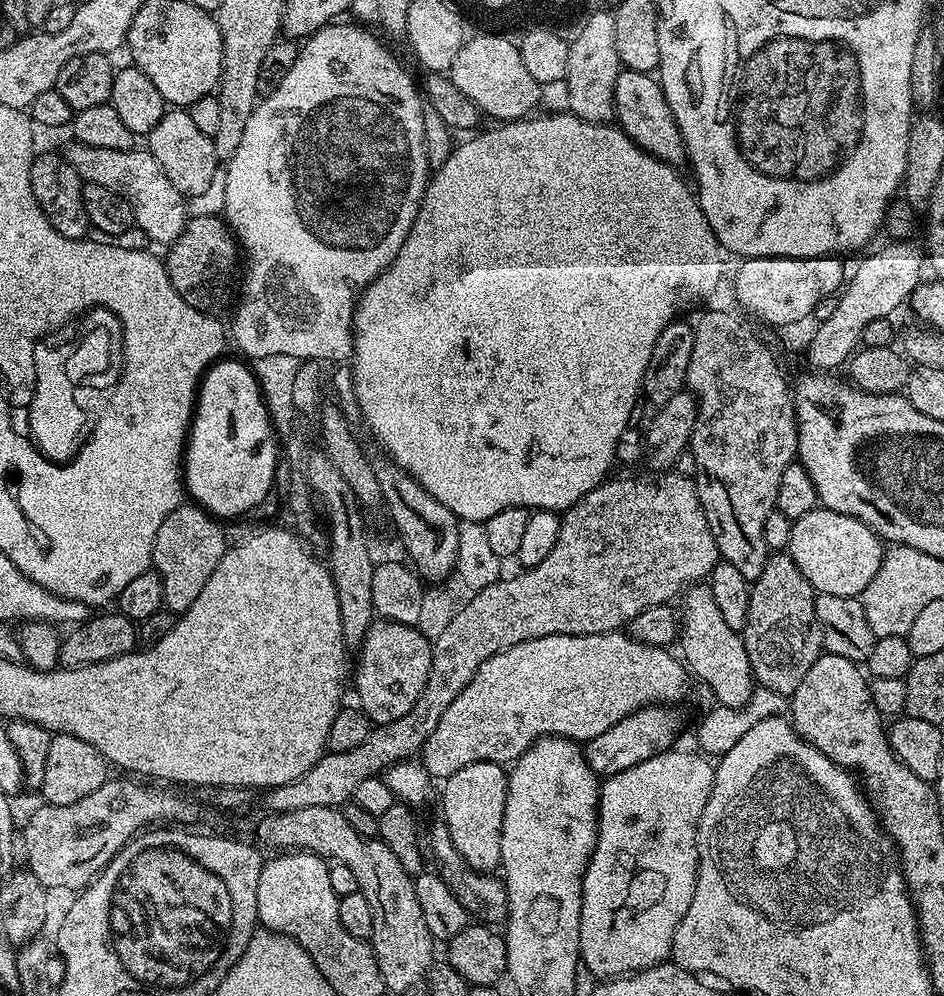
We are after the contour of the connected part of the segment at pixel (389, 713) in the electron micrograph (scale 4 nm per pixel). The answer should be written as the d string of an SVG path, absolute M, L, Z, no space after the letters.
M377 619L364 635L364 641L359 646L356 660L356 696L361 712L368 715L373 725L394 722L402 718L418 702L418 694L422 694L422 686L426 686L426 678L430 674L432 661L432 640L420 633L419 627L411 624L399 624L393 620Z

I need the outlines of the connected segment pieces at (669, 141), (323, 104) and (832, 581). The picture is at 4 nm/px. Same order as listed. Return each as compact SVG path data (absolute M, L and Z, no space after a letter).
M621 71L614 86L614 120L624 133L642 150L659 160L667 160L673 166L683 165L686 160L684 139L678 130L678 122L666 102L666 94L659 79L646 72Z
M333 22L320 28L314 35L303 41L298 58L290 74L280 83L274 94L263 97L246 122L242 142L234 154L226 160L226 198L223 219L232 229L242 256L248 259L248 273L244 276L244 289L239 289L236 313L232 316L230 336L248 356L264 360L267 356L293 356L296 362L344 362L352 355L354 343L354 321L356 306L361 291L370 281L378 278L394 262L406 234L420 209L424 191L428 188L430 169L424 149L423 106L421 89L412 81L412 76L396 61L396 56L372 32L356 24Z
M817 506L810 510L810 514L802 514L802 518L792 521L792 533L786 552L792 557L792 561L802 570L802 574L810 582L821 596L834 594L835 596L859 597L870 586L870 578L878 574L880 563L884 561L886 548L876 532L863 524L858 518L838 514L834 510Z

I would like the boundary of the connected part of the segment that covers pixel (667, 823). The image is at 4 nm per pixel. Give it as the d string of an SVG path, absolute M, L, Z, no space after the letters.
M669 750L646 762L638 762L638 766L630 766L630 770L622 770L618 774L607 777L600 785L600 825L596 831L596 845L586 866L586 874L582 882L582 910L580 911L580 959L583 967L587 968L593 977L627 976L665 963L672 955L674 930L678 930L678 922L682 922L686 910L690 910L690 902L696 889L696 870L700 866L700 851L696 848L696 823L702 818L702 810L706 810L706 802L710 798L710 790L716 774L713 761L707 755L696 750L676 751Z

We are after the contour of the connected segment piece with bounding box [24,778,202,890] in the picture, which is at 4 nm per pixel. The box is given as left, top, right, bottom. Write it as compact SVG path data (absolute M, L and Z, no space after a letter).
M109 778L104 781L102 786L98 786L98 790L94 790L94 794L90 794L86 798L82 798L78 802L70 802L70 806L54 806L53 804L41 803L39 805L40 809L33 814L28 820L28 825L24 828L24 856L28 859L28 864L26 864L27 871L34 874L34 878L38 878L38 882L42 882L45 888L49 890L55 890L55 888L76 888L75 890L83 890L100 875L100 871L104 869L107 864L114 859L119 852L124 849L125 844L129 840L133 839L143 829L145 826L155 825L157 822L175 822L180 826L192 826L196 819L199 818L200 812L202 812L201 805L197 804L195 799L188 798L188 800L183 800L180 796L175 796L172 791L164 786L152 786L156 788L147 788L147 783L141 782L136 778L124 778L128 780L115 780L115 778Z

